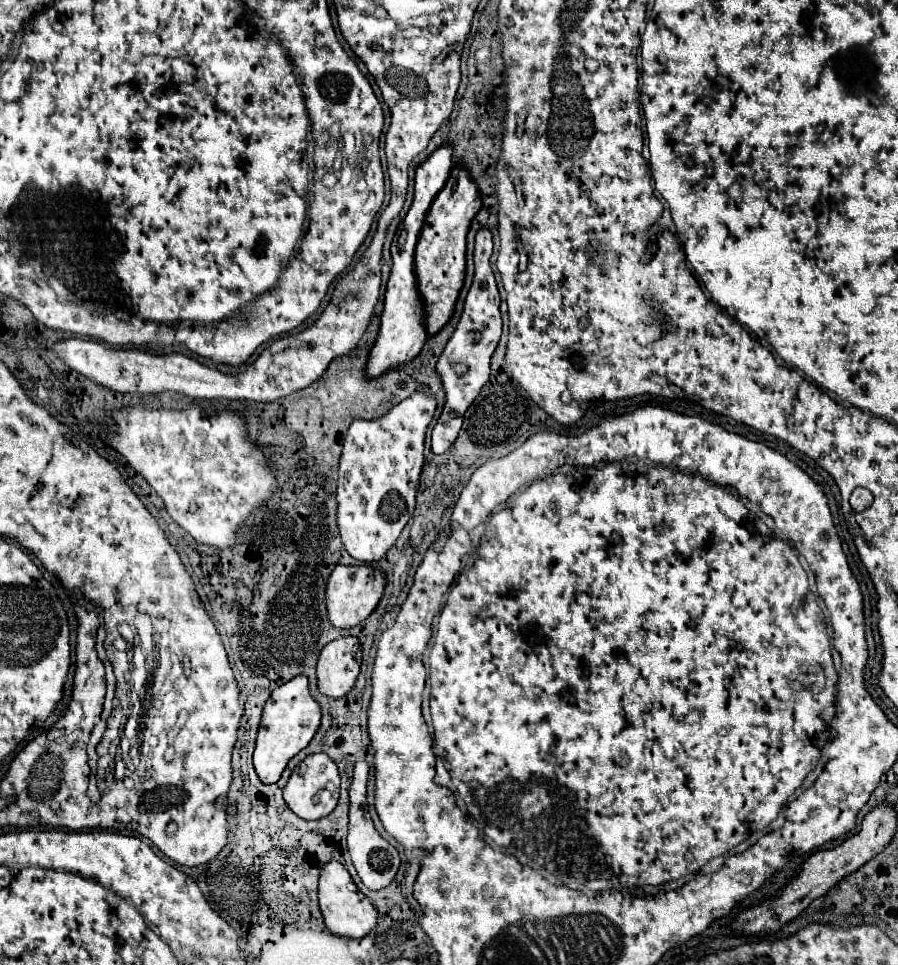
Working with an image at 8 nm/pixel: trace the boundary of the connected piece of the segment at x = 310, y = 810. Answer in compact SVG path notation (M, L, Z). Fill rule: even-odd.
M311 754L307 756L291 774L283 796L287 806L303 820L319 820L327 814L331 814L339 800L339 770L335 762L327 754Z

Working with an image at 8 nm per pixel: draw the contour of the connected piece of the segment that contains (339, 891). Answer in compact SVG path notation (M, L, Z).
M331 860L331 862L327 862L323 866L321 878L319 878L319 906L321 906L321 914L323 914L327 930L331 934L335 934L335 936L361 940L361 938L365 938L367 934L371 934L377 928L377 918L379 918L377 908L355 886L353 878L349 876L347 868L341 862Z

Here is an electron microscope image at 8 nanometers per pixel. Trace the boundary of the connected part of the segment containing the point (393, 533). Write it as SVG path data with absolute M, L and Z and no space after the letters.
M415 392L387 414L375 420L353 420L349 434L345 436L343 454L339 462L339 482L337 482L337 524L345 550L361 562L377 562L385 552L395 544L401 530L409 522L415 510L415 496L419 486L419 474L423 470L423 450L425 450L425 432L435 414L435 398L427 392Z

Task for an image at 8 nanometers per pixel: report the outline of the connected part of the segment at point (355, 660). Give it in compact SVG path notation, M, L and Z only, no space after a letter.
M343 636L329 642L317 662L319 690L331 698L343 698L359 676L361 642L355 636Z

